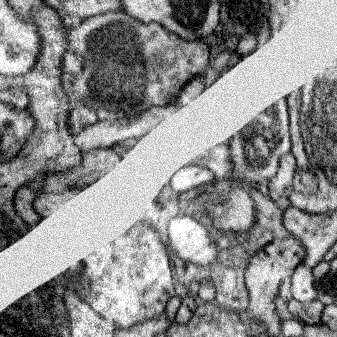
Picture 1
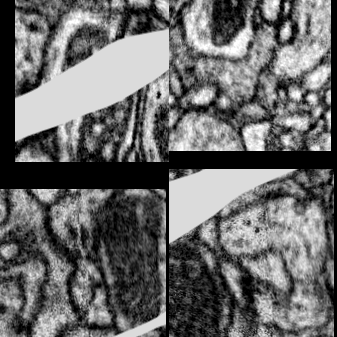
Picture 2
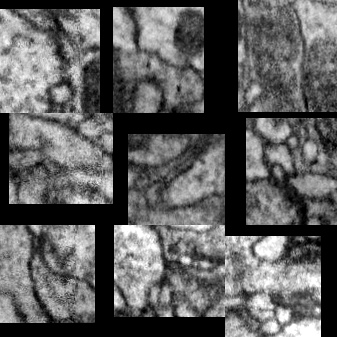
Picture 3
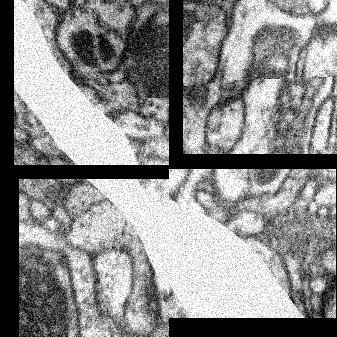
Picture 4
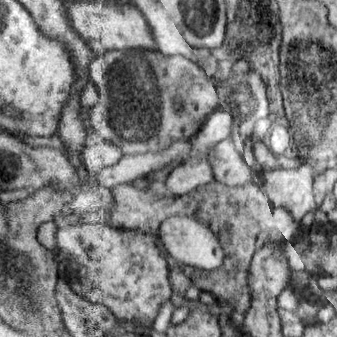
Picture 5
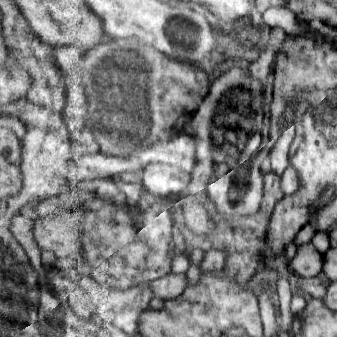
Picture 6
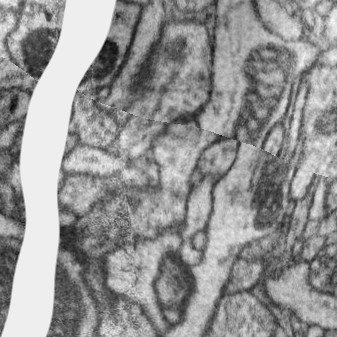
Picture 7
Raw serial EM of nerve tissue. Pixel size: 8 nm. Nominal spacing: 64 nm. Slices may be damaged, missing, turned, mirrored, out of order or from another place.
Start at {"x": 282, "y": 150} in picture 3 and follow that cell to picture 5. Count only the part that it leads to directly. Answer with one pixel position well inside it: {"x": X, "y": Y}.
{"x": 261, "y": 153}

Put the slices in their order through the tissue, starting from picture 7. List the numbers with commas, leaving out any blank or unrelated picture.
7, 4, 2, 6, 1, 5, 3

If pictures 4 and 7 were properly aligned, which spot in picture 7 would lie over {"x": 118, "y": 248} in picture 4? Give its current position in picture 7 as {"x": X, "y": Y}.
{"x": 131, "y": 240}

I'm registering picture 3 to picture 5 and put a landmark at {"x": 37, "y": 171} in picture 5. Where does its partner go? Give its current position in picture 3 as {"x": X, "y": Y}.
{"x": 38, "y": 137}

